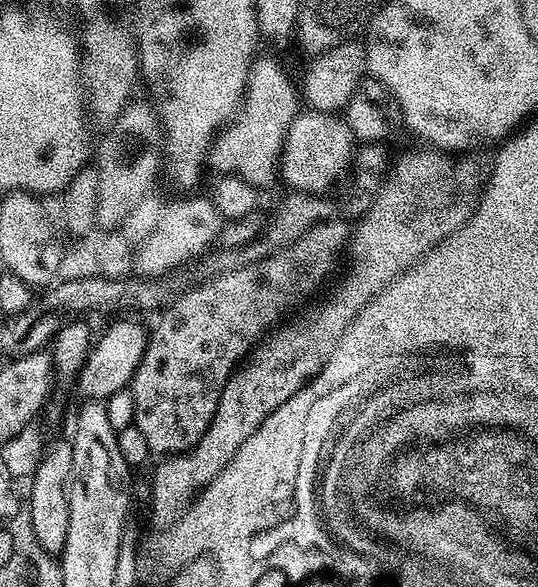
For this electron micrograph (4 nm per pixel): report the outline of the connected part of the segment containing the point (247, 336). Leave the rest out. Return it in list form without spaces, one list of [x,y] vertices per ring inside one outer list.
[[[343,219],[319,221],[309,231],[305,231],[297,243],[285,247],[285,251],[277,251],[277,255],[269,255],[269,259],[249,263],[249,267],[237,267],[237,271],[208,276],[204,285],[181,294],[176,301],[174,298],[158,314],[159,322],[155,330],[150,330],[141,363],[132,375],[129,386],[135,408],[134,425],[141,435],[145,435],[145,443],[149,443],[152,454],[185,453],[198,443],[201,435],[205,435],[217,411],[221,391],[236,365],[288,314],[310,302],[328,284],[327,276],[336,272],[339,253],[341,261],[341,254],[349,244],[349,225],[346,223]]]

